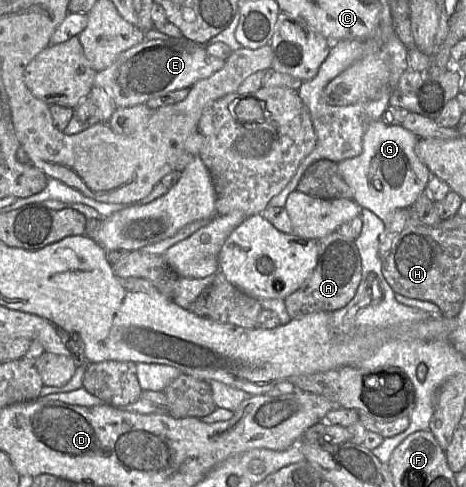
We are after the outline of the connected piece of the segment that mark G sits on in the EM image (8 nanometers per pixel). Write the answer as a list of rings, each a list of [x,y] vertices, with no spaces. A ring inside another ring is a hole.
[[[381,120],[371,122],[364,133],[362,153],[354,158],[337,163],[344,181],[353,191],[353,200],[361,207],[371,210],[388,226],[394,213],[399,209],[409,209],[418,197],[425,192],[431,173],[415,153],[418,137],[412,132],[396,125],[387,125]]]

